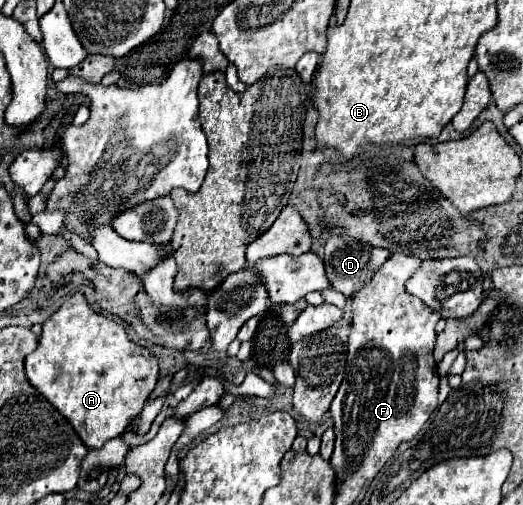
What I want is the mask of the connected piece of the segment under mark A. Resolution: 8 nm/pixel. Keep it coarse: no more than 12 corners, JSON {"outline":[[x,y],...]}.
{"outline":[[75,292],[25,358],[89,448],[127,430],[157,358]]}

